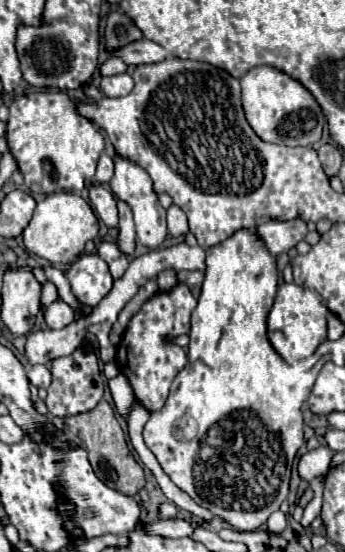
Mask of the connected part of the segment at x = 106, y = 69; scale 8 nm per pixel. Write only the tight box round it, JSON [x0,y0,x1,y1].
[101,57,127,75]

